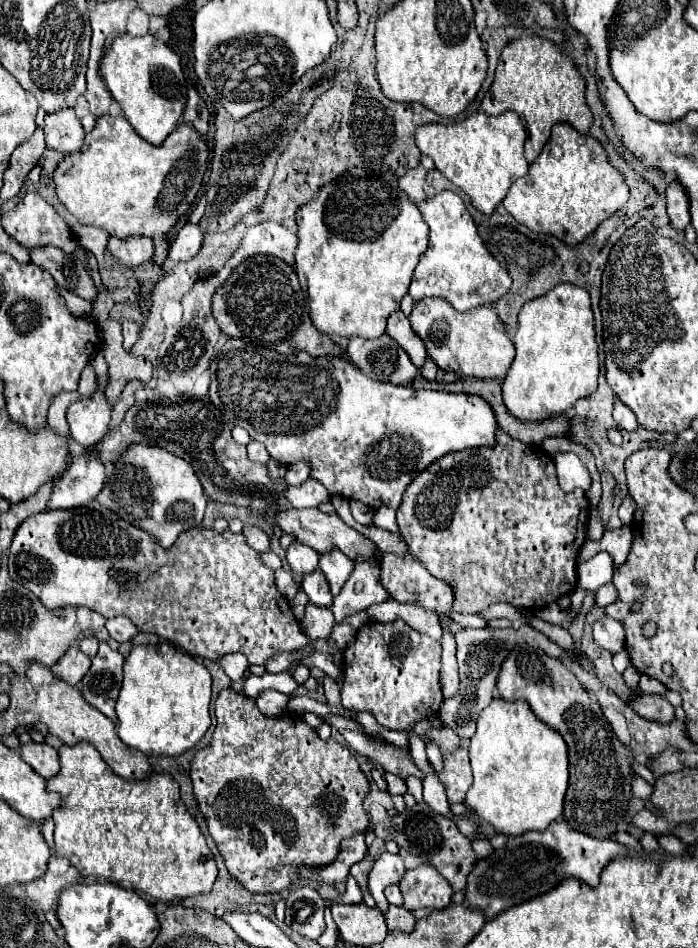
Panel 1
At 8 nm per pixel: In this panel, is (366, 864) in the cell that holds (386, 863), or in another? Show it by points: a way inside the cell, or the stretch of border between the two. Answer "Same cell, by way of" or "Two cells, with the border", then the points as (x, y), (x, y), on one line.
Two cells, with the border (375, 860), (374, 866), (372, 867), (372, 870), (369, 872), (368, 887), (370, 893), (372, 894), (372, 897), (375, 899), (376, 906)

